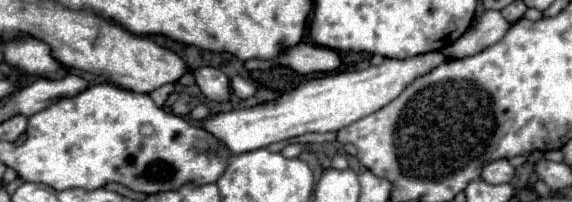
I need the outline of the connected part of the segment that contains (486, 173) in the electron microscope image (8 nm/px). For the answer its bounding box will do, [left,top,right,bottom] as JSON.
[482,159,514,185]

